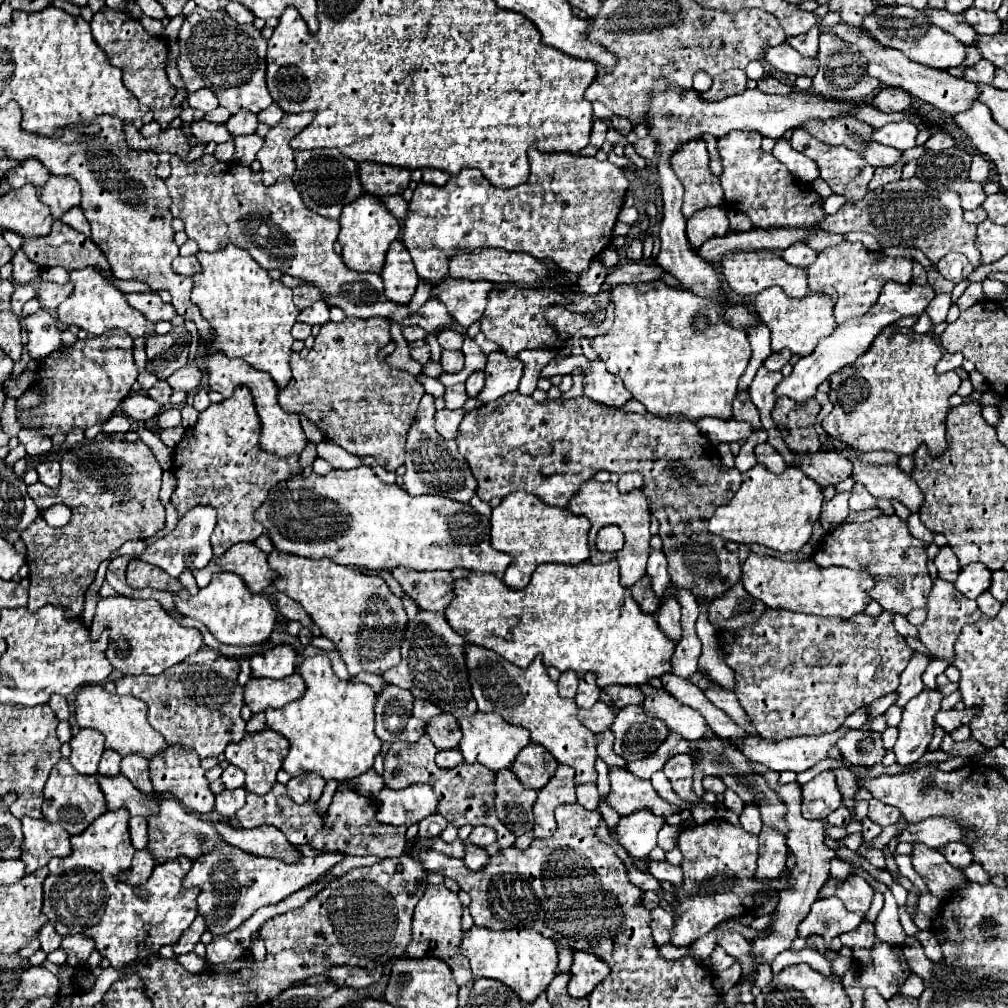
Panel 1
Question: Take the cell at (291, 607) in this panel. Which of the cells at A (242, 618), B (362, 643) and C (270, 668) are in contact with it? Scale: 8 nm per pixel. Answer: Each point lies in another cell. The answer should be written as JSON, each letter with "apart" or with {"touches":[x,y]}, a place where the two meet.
{"A":{"touches":[275,607]},"B":{"touches":[299,603]},"C":"apart"}

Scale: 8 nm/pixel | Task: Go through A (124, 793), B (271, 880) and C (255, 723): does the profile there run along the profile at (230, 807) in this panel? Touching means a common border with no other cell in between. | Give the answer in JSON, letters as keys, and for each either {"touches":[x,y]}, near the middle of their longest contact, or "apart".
{"A":"apart","B":"apart","C":"apart"}

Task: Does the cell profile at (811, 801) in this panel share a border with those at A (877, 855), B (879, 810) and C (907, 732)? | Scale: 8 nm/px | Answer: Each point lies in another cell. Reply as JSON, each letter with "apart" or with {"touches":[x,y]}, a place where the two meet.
{"A":"apart","B":"apart","C":"apart"}

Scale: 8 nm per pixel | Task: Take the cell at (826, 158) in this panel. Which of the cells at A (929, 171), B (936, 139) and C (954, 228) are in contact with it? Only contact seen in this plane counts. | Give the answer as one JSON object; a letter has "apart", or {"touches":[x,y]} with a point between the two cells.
{"A":"apart","B":"apart","C":{"touches":[858,199]}}

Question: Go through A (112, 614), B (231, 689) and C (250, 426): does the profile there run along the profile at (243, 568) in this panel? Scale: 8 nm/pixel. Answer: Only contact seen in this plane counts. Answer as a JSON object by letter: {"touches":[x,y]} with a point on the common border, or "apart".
{"A":"apart","B":"apart","C":{"touches":[233,545]}}

